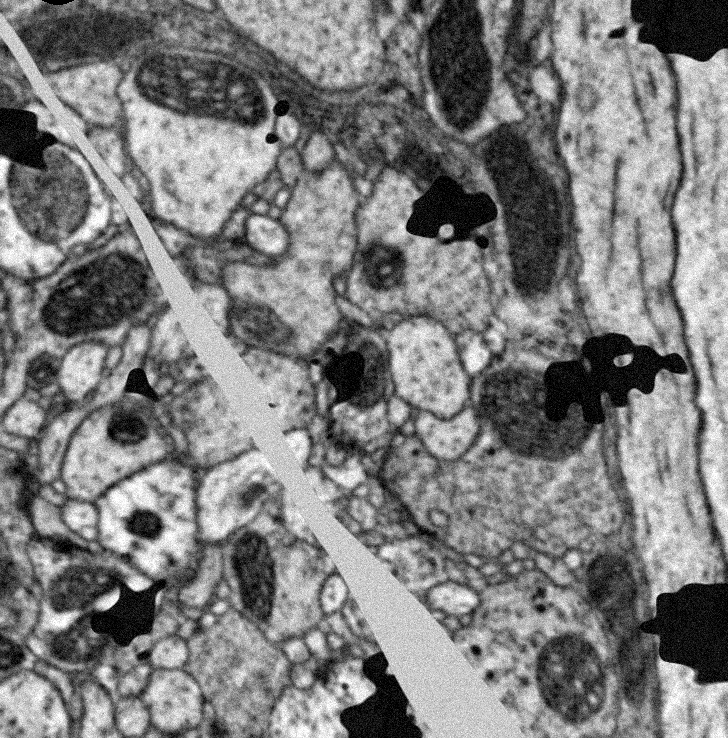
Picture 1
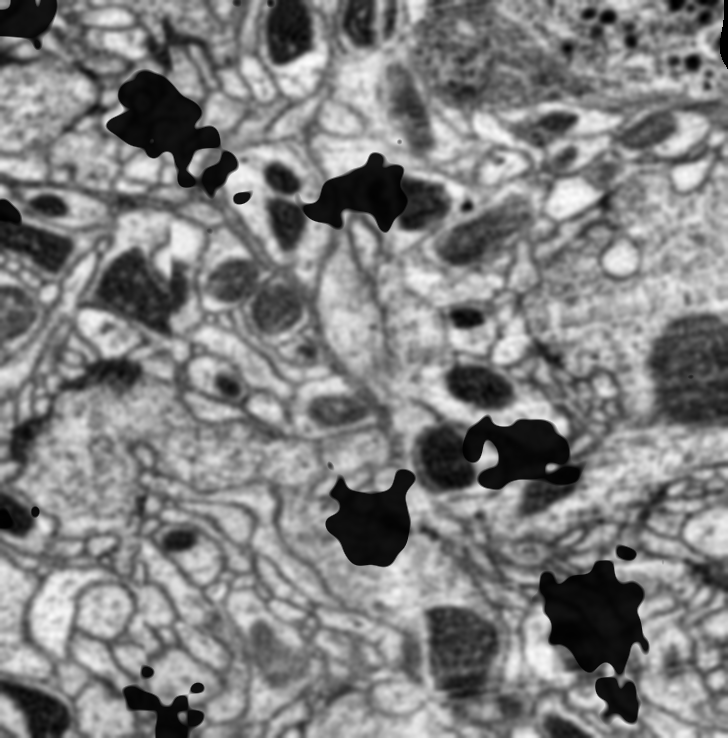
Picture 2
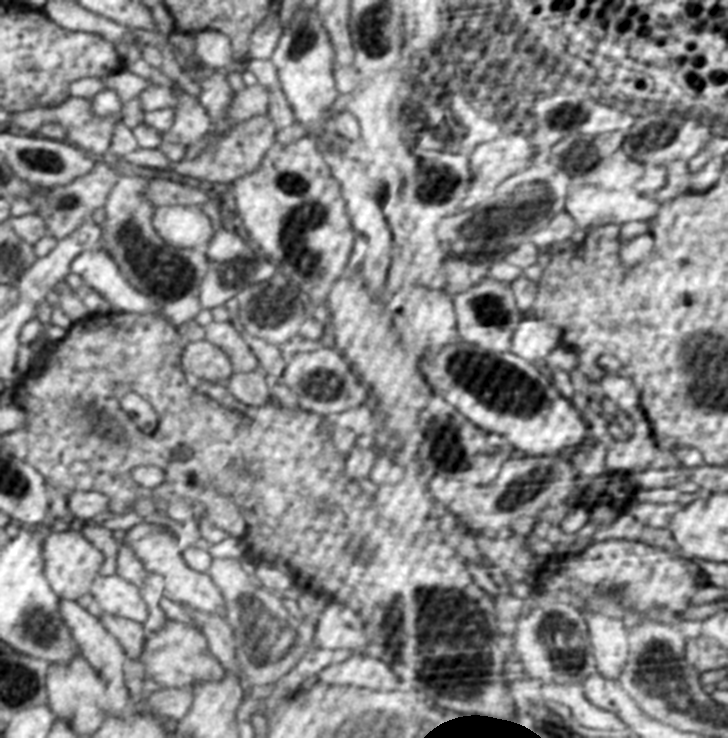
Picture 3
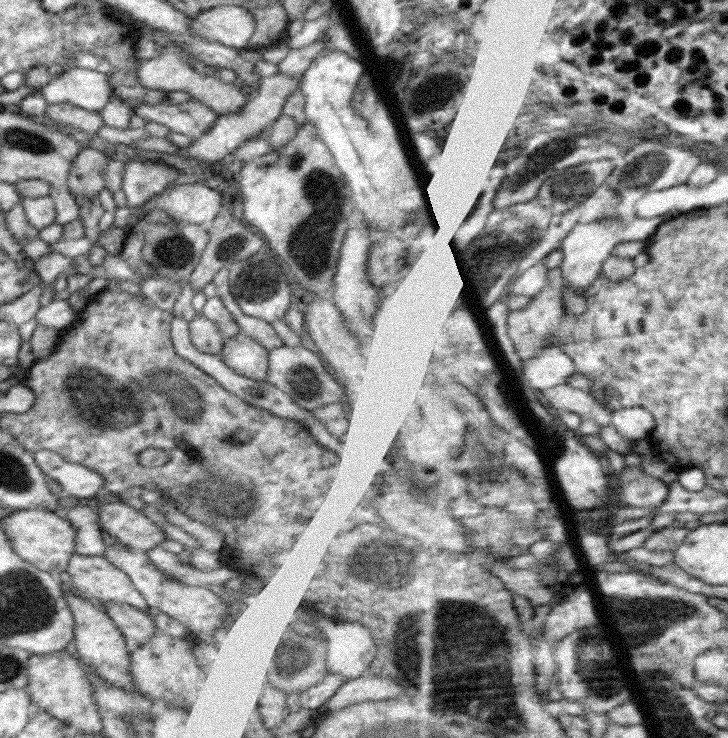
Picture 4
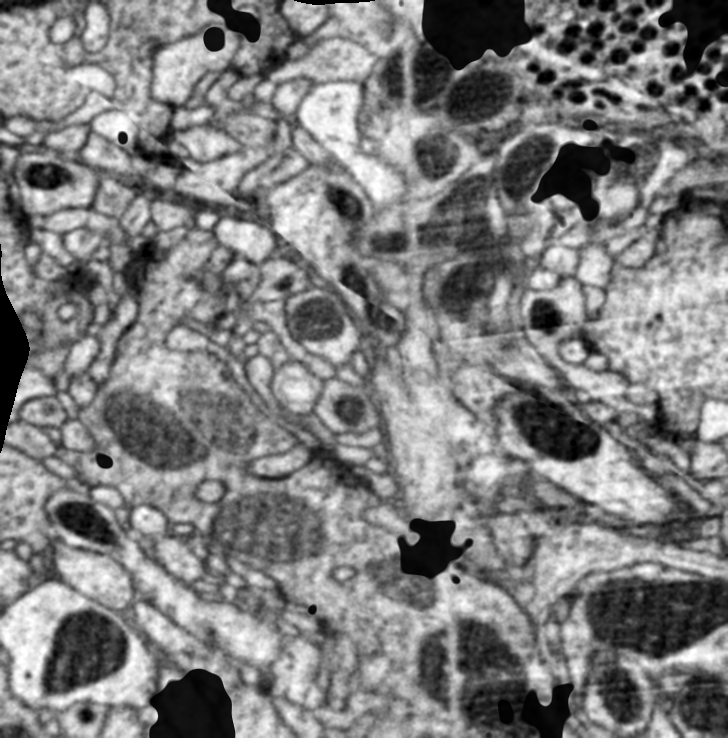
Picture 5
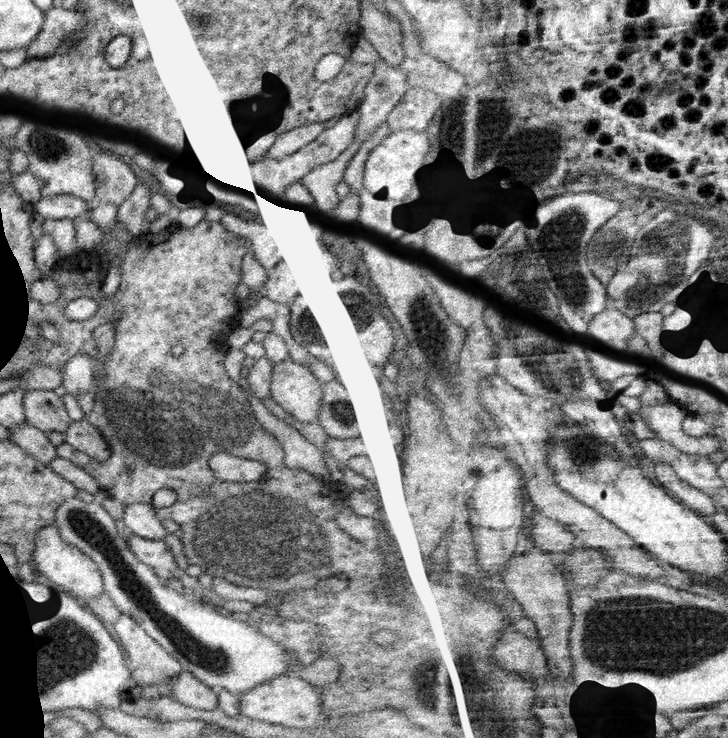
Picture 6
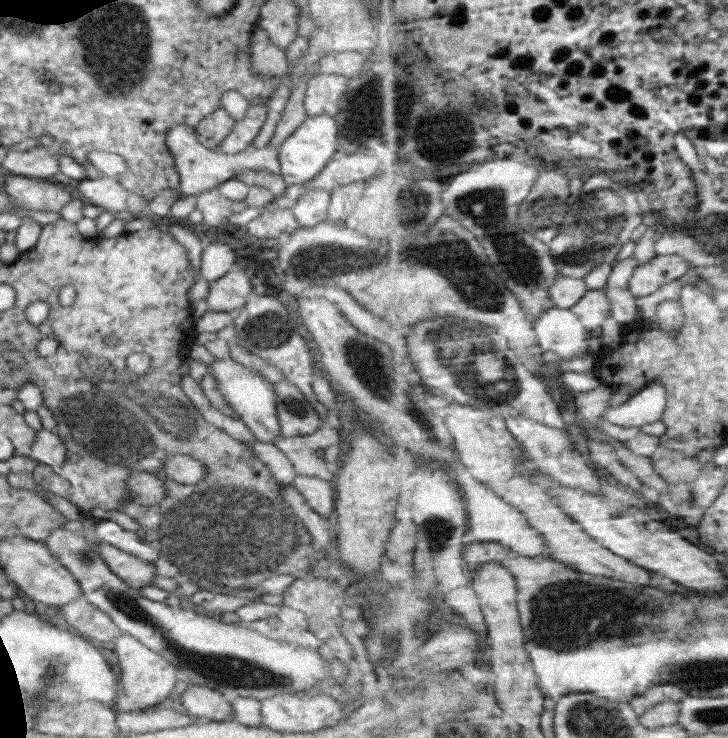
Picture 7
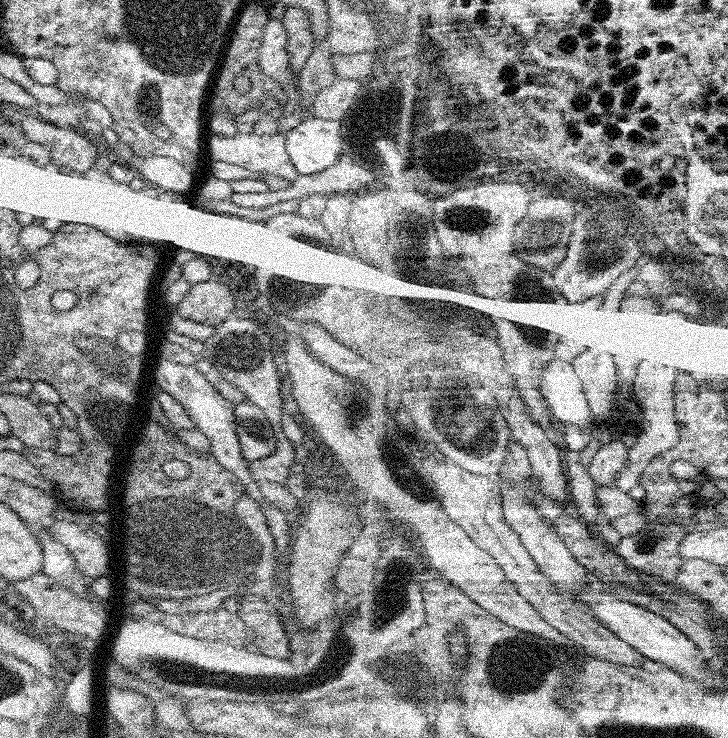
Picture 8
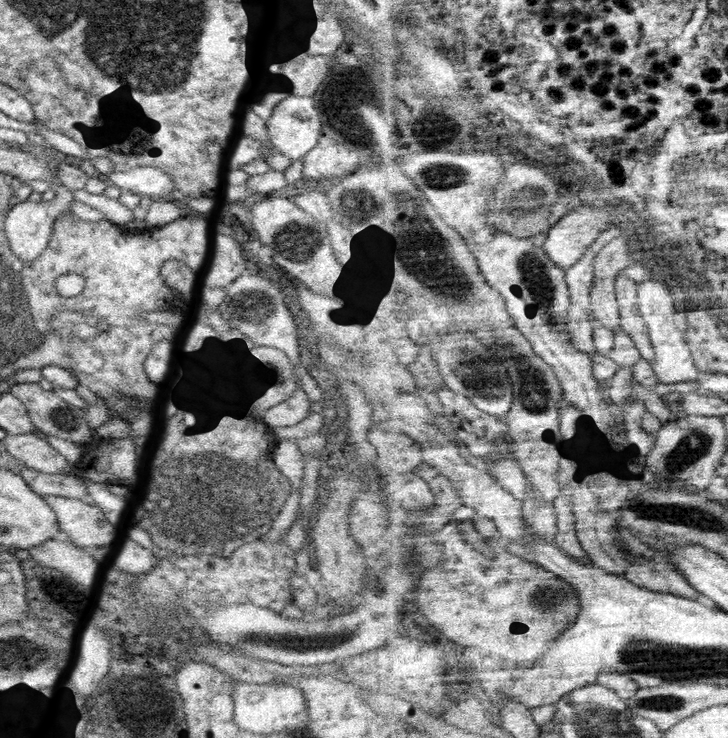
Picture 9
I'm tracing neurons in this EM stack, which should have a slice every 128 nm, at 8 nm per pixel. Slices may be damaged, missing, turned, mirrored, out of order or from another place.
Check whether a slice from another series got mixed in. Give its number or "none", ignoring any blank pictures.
1

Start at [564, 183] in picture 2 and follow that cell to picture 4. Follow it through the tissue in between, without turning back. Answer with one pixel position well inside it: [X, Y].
[590, 246]

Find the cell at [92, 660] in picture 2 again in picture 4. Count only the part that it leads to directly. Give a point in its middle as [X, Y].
[97, 642]

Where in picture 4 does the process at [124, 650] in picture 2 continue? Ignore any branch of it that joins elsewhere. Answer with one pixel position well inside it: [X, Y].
[137, 625]

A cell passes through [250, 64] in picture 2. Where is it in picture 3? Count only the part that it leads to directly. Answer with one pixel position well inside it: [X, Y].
[279, 108]

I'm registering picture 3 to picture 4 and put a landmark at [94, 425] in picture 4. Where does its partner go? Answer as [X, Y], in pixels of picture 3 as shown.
[97, 446]

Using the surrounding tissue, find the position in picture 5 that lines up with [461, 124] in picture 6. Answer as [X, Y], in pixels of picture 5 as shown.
[398, 77]

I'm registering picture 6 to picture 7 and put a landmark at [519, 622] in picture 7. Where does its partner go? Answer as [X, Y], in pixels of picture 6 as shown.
[567, 637]

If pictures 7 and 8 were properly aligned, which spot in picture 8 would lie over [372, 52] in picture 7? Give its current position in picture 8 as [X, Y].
[396, 54]

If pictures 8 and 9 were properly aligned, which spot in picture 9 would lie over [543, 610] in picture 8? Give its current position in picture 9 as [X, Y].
[573, 541]

